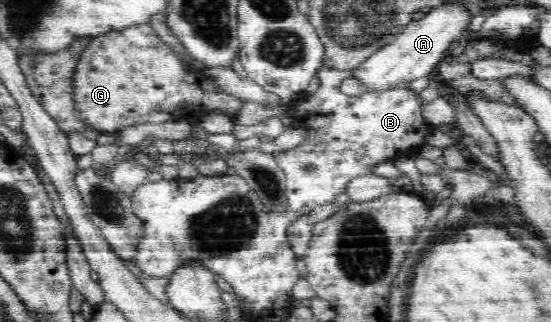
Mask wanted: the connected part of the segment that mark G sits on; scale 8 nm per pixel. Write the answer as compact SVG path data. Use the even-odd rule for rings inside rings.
M148 21L126 24L94 36L76 65L75 93L83 117L100 133L119 133L125 126L183 117L195 124L202 114L211 111L234 118L244 102L216 89L197 70L184 69Z

